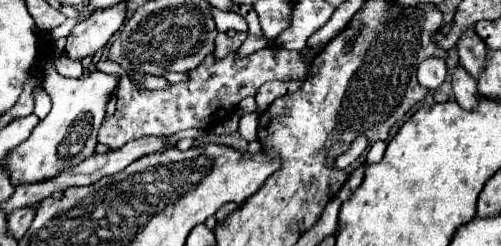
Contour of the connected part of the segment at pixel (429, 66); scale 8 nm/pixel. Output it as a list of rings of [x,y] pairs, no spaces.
[[[431,58],[431,60],[425,60],[423,64],[419,64],[417,80],[427,90],[437,90],[445,82],[445,76],[447,76],[445,60]]]

